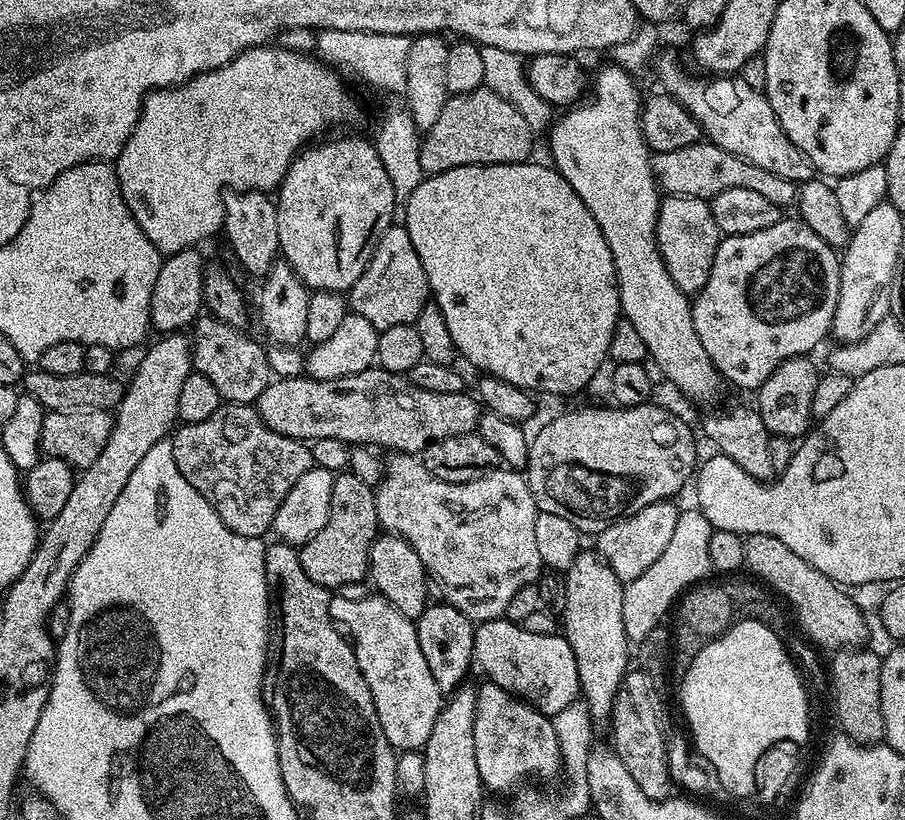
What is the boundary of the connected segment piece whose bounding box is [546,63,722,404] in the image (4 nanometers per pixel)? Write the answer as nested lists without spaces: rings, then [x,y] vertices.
[[[609,63],[607,67],[597,74],[596,81],[593,84],[591,81],[590,91],[587,95],[579,102],[571,105],[565,111],[568,112],[565,116],[557,115],[554,123],[547,129],[548,148],[552,151],[553,161],[551,160],[551,163],[554,165],[556,171],[562,174],[562,178],[566,178],[566,182],[570,182],[574,194],[578,194],[578,198],[582,198],[582,202],[586,202],[586,210],[590,210],[590,214],[594,214],[594,222],[598,222],[598,230],[602,230],[602,238],[606,238],[606,242],[610,246],[610,254],[614,258],[614,270],[616,271],[616,281],[618,282],[618,290],[620,291],[620,311],[623,319],[628,320],[630,326],[634,326],[634,330],[638,330],[638,335],[642,337],[642,342],[646,342],[646,350],[648,351],[651,363],[656,363],[657,369],[655,368],[655,371],[657,373],[660,371],[686,399],[693,400],[696,404],[708,404],[711,400],[719,398],[722,377],[720,371],[714,366],[710,354],[706,354],[706,350],[702,347],[702,338],[698,338],[698,330],[694,330],[694,318],[692,317],[692,305],[689,297],[682,290],[678,290],[678,286],[674,286],[674,278],[670,278],[670,274],[660,257],[660,251],[656,246],[656,211],[660,208],[662,196],[657,189],[656,180],[652,177],[650,149],[640,130],[642,92],[638,87],[637,81],[629,76],[626,70],[622,70],[617,64],[613,63]]]

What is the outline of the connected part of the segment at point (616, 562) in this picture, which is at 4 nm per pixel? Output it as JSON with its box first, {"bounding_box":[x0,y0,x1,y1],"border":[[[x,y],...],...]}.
{"bounding_box":[594,500,680,582],"border":[[[672,500],[654,502],[632,516],[617,520],[605,532],[599,533],[597,540],[600,541],[594,545],[595,551],[610,566],[610,570],[614,570],[621,582],[638,578],[638,574],[643,574],[657,560],[658,554],[666,550],[674,535],[674,526],[678,526],[679,513],[680,510]]]}

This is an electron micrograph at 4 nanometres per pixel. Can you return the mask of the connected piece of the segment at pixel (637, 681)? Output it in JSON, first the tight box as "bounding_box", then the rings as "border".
{"bounding_box":[611,670,674,800],"border":[[[629,670],[625,672],[622,682],[618,686],[618,694],[612,703],[612,724],[611,747],[622,758],[622,764],[638,782],[639,788],[651,800],[667,800],[673,795],[674,781],[668,769],[668,740],[666,739],[666,728],[664,732],[664,700],[660,697],[660,688],[657,677],[643,670]]]}

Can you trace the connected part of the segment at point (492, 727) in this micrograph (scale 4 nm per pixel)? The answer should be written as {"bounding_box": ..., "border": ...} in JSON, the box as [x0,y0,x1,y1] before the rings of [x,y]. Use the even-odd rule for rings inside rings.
{"bounding_box":[474,682,562,793],"border":[[[491,682],[476,688],[474,758],[478,758],[478,774],[489,793],[508,792],[527,776],[552,776],[562,768],[558,734],[551,719]]]}

